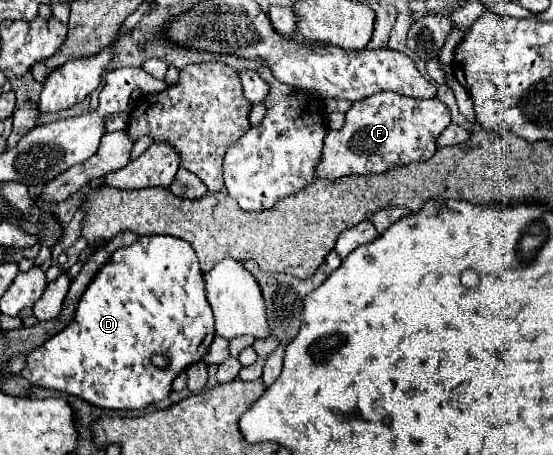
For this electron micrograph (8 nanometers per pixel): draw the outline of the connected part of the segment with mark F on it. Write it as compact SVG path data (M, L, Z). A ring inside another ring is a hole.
M378 92L368 100L354 102L346 112L346 124L342 130L328 130L324 140L322 162L318 164L318 176L336 180L350 174L382 174L398 166L406 166L414 160L428 160L436 152L436 140L442 130L450 124L450 110L436 98L432 100L412 100L394 92Z

